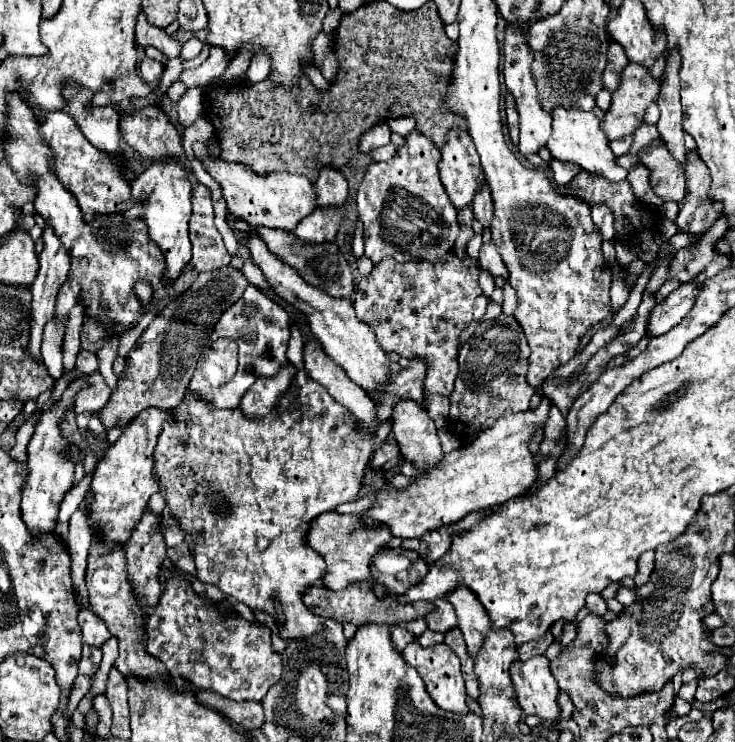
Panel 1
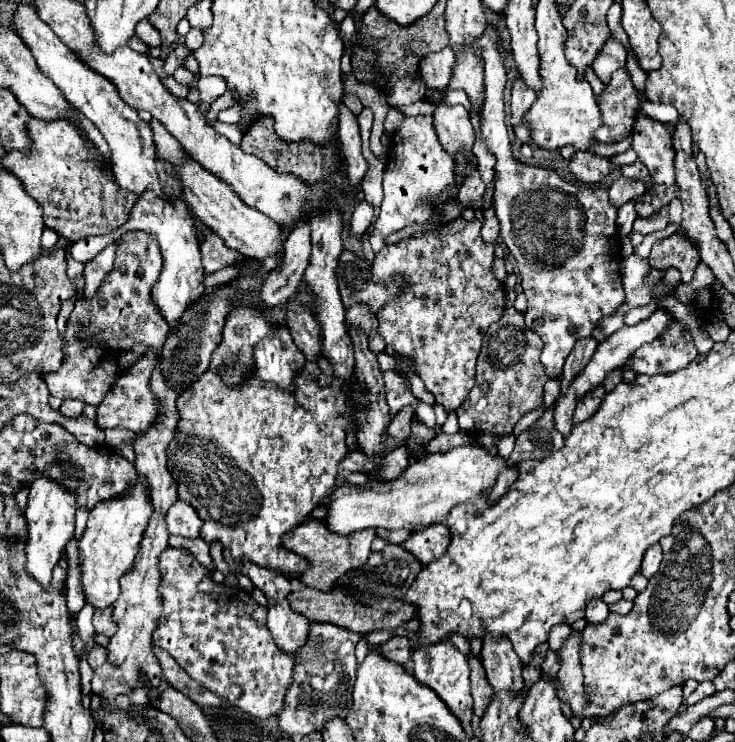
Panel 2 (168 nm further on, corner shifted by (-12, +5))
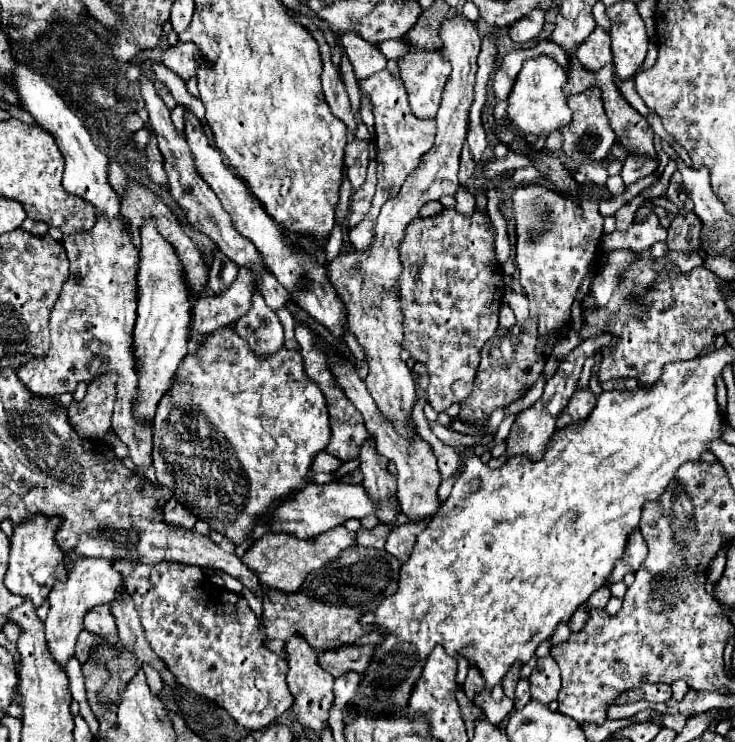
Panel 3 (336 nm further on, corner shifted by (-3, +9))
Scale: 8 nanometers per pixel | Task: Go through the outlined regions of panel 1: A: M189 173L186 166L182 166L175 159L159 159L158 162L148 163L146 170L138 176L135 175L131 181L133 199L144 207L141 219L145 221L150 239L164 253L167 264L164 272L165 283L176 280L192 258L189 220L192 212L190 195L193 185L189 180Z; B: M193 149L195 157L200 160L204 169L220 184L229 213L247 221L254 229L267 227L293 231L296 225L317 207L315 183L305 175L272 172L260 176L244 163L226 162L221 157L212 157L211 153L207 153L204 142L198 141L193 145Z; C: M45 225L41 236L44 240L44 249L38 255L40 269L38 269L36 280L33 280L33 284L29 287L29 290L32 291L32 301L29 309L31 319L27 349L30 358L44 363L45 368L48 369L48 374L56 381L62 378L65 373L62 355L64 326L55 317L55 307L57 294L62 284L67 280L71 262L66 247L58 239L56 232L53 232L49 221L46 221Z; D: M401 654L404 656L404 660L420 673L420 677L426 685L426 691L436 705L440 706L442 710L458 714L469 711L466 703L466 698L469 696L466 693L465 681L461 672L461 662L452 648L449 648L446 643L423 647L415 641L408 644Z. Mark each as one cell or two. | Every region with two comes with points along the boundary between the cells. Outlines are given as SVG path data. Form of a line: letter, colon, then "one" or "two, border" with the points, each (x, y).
A: one
B: one
C: two, border (55, 317), (43, 328), (40, 347), (42, 361)
D: one

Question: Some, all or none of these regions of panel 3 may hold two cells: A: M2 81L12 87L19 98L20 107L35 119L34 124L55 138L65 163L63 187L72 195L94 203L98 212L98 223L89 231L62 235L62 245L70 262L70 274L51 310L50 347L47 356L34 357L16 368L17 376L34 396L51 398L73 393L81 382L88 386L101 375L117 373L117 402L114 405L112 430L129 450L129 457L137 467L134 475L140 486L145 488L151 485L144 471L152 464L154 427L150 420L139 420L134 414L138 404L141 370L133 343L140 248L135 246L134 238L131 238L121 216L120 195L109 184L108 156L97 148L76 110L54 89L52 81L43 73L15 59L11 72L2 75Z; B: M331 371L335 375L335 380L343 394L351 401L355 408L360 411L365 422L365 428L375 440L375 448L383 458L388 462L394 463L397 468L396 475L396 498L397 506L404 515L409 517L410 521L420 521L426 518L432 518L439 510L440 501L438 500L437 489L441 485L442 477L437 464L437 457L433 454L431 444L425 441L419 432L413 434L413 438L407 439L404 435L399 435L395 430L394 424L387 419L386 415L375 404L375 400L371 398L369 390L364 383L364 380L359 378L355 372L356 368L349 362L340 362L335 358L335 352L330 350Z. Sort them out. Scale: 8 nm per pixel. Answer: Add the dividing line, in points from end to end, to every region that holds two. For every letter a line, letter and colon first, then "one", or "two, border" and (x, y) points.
A: one
B: one

